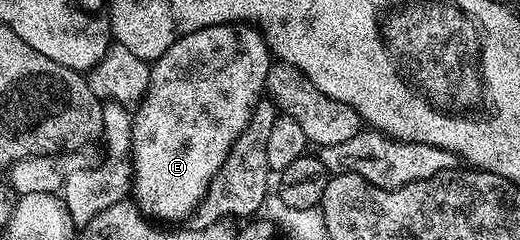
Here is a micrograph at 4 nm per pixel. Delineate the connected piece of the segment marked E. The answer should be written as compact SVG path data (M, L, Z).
M245 23L192 31L192 35L178 38L163 57L153 62L146 94L133 110L131 127L132 200L143 217L154 223L182 223L185 217L194 217L233 145L248 127L254 108L263 100L271 64L272 54L261 33Z

